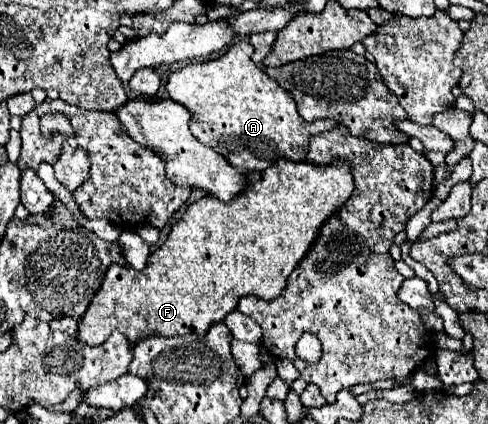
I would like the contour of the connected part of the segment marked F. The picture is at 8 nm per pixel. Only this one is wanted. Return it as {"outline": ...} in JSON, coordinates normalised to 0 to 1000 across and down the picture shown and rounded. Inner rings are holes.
{"outline":[[[572,373],[559,392],[539,406],[510,406],[510,443],[490,458],[494,467],[469,481],[449,476],[436,462],[416,462],[395,476],[375,514],[355,528],[342,566],[326,580],[297,627],[297,637],[273,637],[268,627],[223,627],[211,675],[191,698],[178,736],[162,750],[158,802],[178,816],[211,811],[232,778],[256,788],[268,811],[289,807],[305,788],[404,788],[420,792],[436,759],[457,759],[477,736],[498,698],[527,698],[535,708],[564,708],[584,670],[596,637],[625,604],[641,566],[650,561],[654,533],[682,505],[723,453],[723,415],[715,387],[686,377],[670,392],[645,392],[637,382],[600,382]]]}

